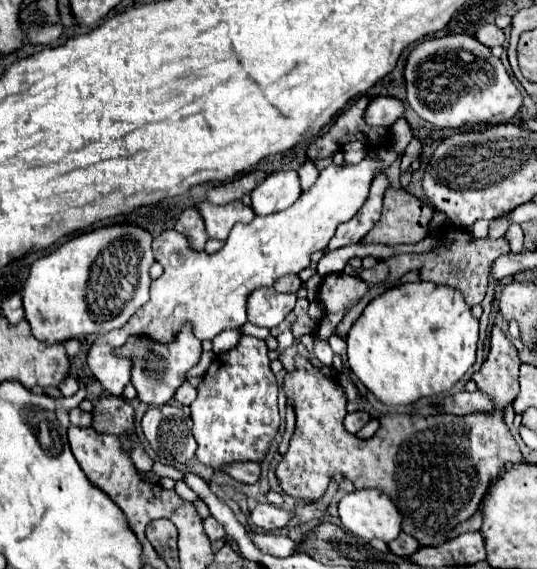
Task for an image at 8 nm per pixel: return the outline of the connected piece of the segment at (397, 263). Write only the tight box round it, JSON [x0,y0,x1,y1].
[384,225,510,307]

